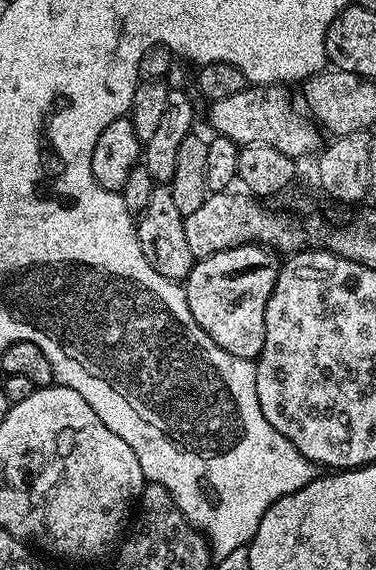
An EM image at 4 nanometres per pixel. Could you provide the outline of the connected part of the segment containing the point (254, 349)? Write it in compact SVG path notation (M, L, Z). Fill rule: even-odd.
M238 245L196 260L191 266L191 274L185 279L189 311L193 311L197 327L201 327L201 331L205 331L217 347L229 351L229 355L255 359L262 351L265 343L265 307L269 303L269 295L273 295L280 264L280 254L265 245Z

